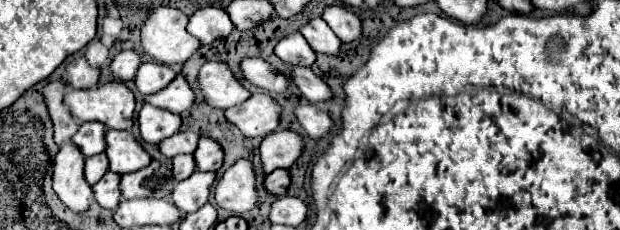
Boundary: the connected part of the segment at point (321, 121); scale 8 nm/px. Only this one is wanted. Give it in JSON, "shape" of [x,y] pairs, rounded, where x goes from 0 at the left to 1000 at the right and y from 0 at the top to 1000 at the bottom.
{"shape":[[[482,452],[476,470],[476,513],[482,522],[482,539],[495,574],[495,591],[502,591],[508,609],[518,600],[518,591],[524,591],[531,574],[531,557],[537,548],[531,496],[521,487],[521,478],[515,478],[505,452],[489,452],[489,461]]]}

